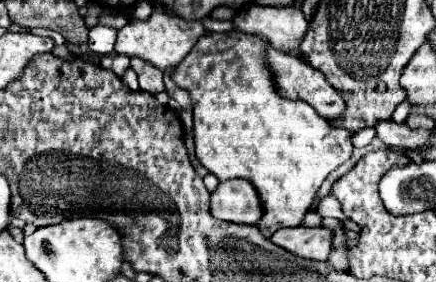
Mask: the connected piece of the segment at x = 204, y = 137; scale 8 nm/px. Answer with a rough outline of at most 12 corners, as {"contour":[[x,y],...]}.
{"contour":[[201,37],[173,81],[197,159],[253,183],[271,237],[303,225],[349,133],[277,95],[266,41]]}

